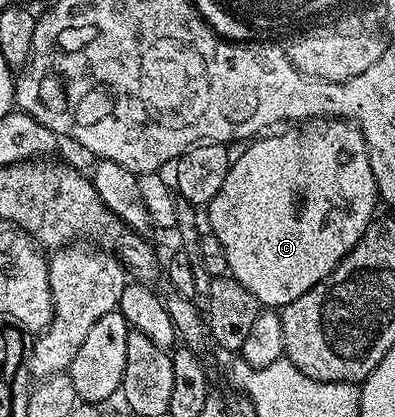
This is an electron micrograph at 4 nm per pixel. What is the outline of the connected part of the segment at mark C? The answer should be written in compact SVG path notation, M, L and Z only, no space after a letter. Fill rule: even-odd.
M312 118L298 126L288 128L291 129L288 132L281 133L280 136L267 134L254 142L248 143L244 147L248 148L240 156L236 155L232 159L229 174L225 178L221 190L217 190L217 198L213 198L205 208L207 220L211 223L210 231L221 242L221 246L225 246L229 275L237 282L241 282L241 286L245 286L245 290L249 290L249 294L256 296L260 305L271 310L282 309L283 305L301 298L301 294L305 294L305 290L323 283L331 275L331 271L351 253L353 246L357 246L361 234L365 234L365 230L377 216L375 204L377 205L379 191L373 178L373 166L369 162L367 143L359 128L356 128L350 120L338 118Z

